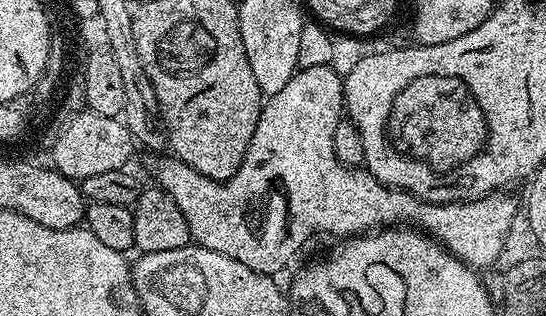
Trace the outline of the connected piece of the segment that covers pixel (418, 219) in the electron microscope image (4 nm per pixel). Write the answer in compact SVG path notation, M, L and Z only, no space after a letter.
M330 64L300 68L281 91L266 98L257 131L253 131L243 162L227 181L209 179L193 171L193 167L178 157L163 155L167 157L159 161L157 185L171 196L177 207L181 207L185 223L189 223L192 242L209 251L229 255L229 259L237 259L237 263L245 263L249 271L268 275L279 275L294 259L295 252L306 243L307 237L314 233L332 233L339 237L335 239L350 239L400 223L418 227L434 237L455 258L476 271L489 268L502 255L503 236L515 221L515 201L510 192L491 193L475 201L454 201L452 205L433 205L403 189L382 185L366 168L343 165L333 155L333 127L337 120L335 105L343 105L343 77L337 75Z

